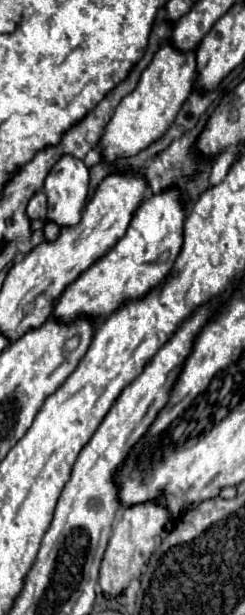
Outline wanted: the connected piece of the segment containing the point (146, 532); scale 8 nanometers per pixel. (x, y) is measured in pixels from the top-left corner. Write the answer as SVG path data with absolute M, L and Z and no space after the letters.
M160 499L134 505L132 509L126 509L122 513L122 519L118 521L114 535L108 543L108 549L102 559L100 567L100 587L104 593L104 599L116 599L124 593L124 589L130 585L132 579L142 575L142 567L150 559L150 555L156 549L156 537L162 533L164 525L172 521L168 515L168 509L160 503Z

